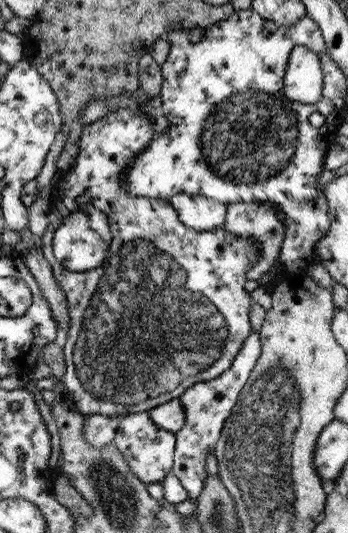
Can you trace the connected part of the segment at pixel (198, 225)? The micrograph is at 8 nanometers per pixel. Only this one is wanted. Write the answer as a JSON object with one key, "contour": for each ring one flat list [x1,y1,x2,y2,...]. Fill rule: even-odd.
{"contour":[[177,193,168,198,171,206,177,212,177,218,187,228,197,232,221,229,227,214,226,204,211,200,208,196,189,196,187,193]]}

